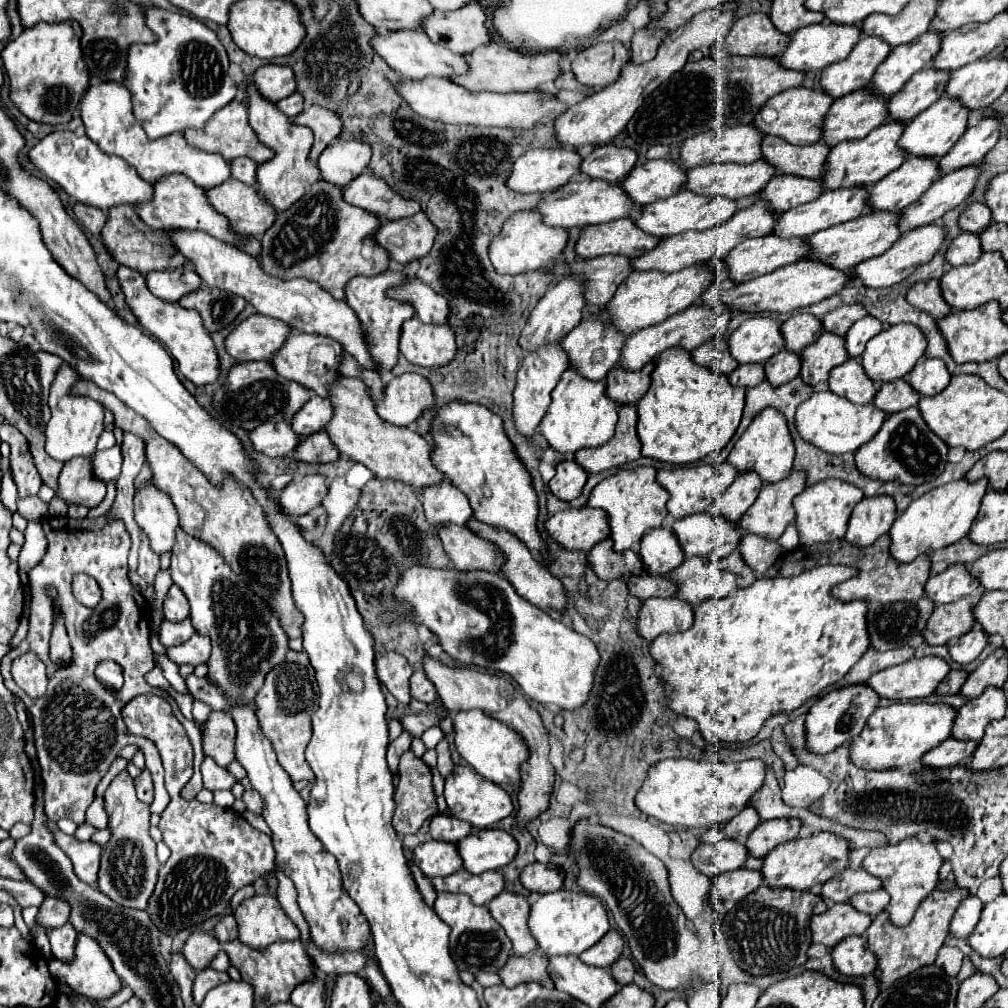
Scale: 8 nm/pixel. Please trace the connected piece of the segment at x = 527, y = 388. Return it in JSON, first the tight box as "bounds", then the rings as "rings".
{"bounds":[513,345,567,437],"rings":[[[551,345],[551,349],[539,349],[539,353],[527,353],[523,359],[523,365],[517,375],[517,387],[513,393],[515,399],[515,425],[517,431],[531,437],[543,419],[549,403],[551,403],[551,391],[557,387],[561,373],[567,369],[567,361],[563,361],[563,353],[559,353],[559,345]]]}

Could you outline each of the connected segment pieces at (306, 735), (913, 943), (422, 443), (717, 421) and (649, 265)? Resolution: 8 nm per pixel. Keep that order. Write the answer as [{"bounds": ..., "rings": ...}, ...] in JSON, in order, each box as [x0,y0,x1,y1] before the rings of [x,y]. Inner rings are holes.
[{"bounds":[255,651,319,781],"rings":[[[289,651],[285,661],[267,673],[263,687],[255,697],[257,717],[265,737],[273,743],[279,765],[289,773],[291,781],[313,781],[313,771],[305,759],[305,747],[311,739],[311,713],[319,703],[319,687],[315,681],[315,669],[311,669],[307,653]]]},{"bounds":[867,889,971,989],"rings":[[[935,889],[917,909],[913,921],[905,927],[897,927],[891,925],[891,919],[887,917],[887,911],[879,913],[879,917],[875,917],[875,921],[871,923],[871,927],[867,929],[867,941],[871,945],[871,949],[875,951],[875,955],[879,957],[879,967],[881,969],[881,989],[887,989],[893,981],[897,981],[899,977],[905,977],[909,973],[913,973],[915,969],[923,967],[923,965],[931,965],[937,959],[937,953],[949,933],[949,923],[951,917],[955,913],[955,909],[959,907],[959,903],[963,899],[967,899],[971,893],[969,889]]]},{"bounds":[325,377,443,491],"rings":[[[341,377],[331,387],[329,399],[335,405],[335,417],[331,419],[325,431],[329,433],[339,453],[345,453],[353,461],[363,463],[379,479],[397,479],[411,485],[417,491],[431,485],[439,485],[439,481],[443,481],[443,473],[439,473],[439,469],[435,469],[431,461],[435,445],[427,443],[419,433],[407,427],[397,427],[383,421],[375,411],[375,401],[371,399],[367,385],[363,381]]]},{"bounds":[637,349,745,465],"rings":[[[667,349],[667,353],[659,355],[655,371],[651,373],[649,391],[637,403],[641,455],[687,465],[703,459],[711,451],[721,451],[739,427],[745,391],[743,387],[733,387],[729,377],[715,377],[711,369],[691,365],[691,353]]]},{"bounds":[631,205,779,273],"rings":[[[749,205],[747,209],[741,209],[737,211],[727,223],[723,225],[715,225],[711,229],[705,229],[703,233],[695,233],[695,231],[687,231],[687,233],[681,233],[681,235],[675,235],[675,237],[667,237],[665,241],[659,243],[659,247],[655,247],[653,251],[637,257],[631,261],[633,269],[635,271],[651,271],[651,269],[659,269],[659,271],[667,271],[667,273],[673,273],[673,271],[681,271],[689,265],[695,265],[695,263],[703,263],[703,261],[709,261],[713,257],[727,257],[727,253],[739,245],[739,241],[745,241],[747,237],[761,237],[761,235],[767,235],[767,233],[773,233],[773,227],[775,227],[775,219],[779,215],[777,213],[767,213],[767,209],[763,209],[763,205]]]}]

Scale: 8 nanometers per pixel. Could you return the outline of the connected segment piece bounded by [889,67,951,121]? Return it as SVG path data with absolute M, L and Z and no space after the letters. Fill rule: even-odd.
M925 67L919 73L915 73L905 87L895 93L889 99L889 113L897 121L911 121L917 113L925 111L929 105L933 105L947 87L951 71L939 73L939 69Z

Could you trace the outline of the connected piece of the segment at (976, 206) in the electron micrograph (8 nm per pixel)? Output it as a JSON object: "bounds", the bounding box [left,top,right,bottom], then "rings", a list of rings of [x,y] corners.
{"bounds":[959,203,991,233],"rings":[[[971,203],[959,219],[959,227],[969,233],[981,233],[987,225],[991,225],[991,209],[985,203]]]}

